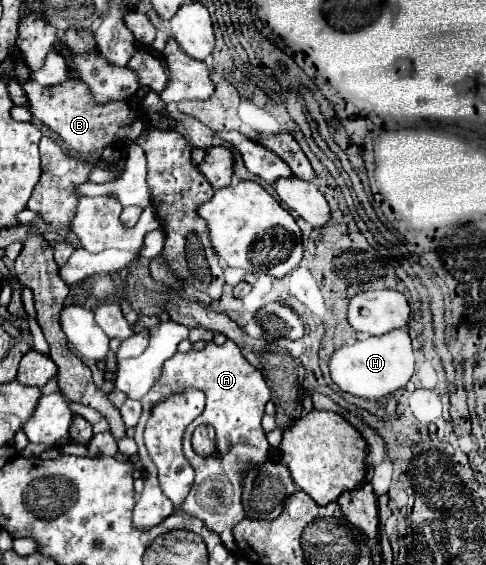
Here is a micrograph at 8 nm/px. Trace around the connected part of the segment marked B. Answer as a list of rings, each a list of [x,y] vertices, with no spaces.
[[[35,80],[23,84],[25,96],[29,100],[29,110],[45,126],[59,134],[59,138],[79,154],[101,152],[113,144],[133,144],[145,130],[143,120],[127,102],[113,102],[97,106],[89,96],[89,88],[81,80],[65,80],[59,86],[41,86]]]

